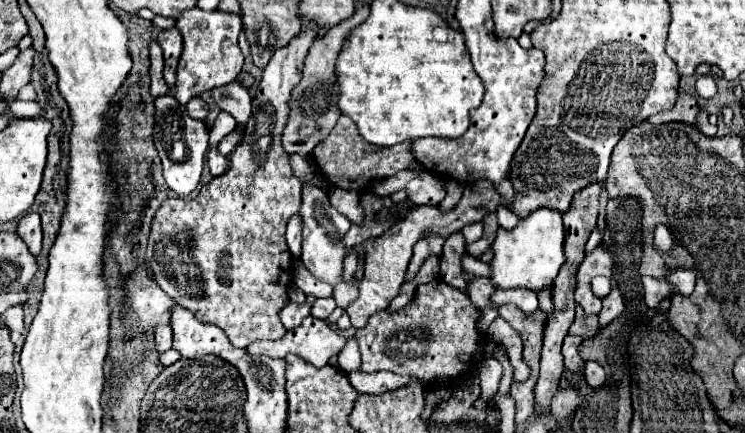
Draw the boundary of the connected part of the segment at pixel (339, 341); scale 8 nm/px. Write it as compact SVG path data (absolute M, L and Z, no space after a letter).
M306 317L300 327L286 331L282 339L276 341L254 341L246 347L252 355L268 355L284 359L288 353L294 353L314 367L328 363L332 355L338 355L346 345L346 339L336 333L326 321L316 317Z

